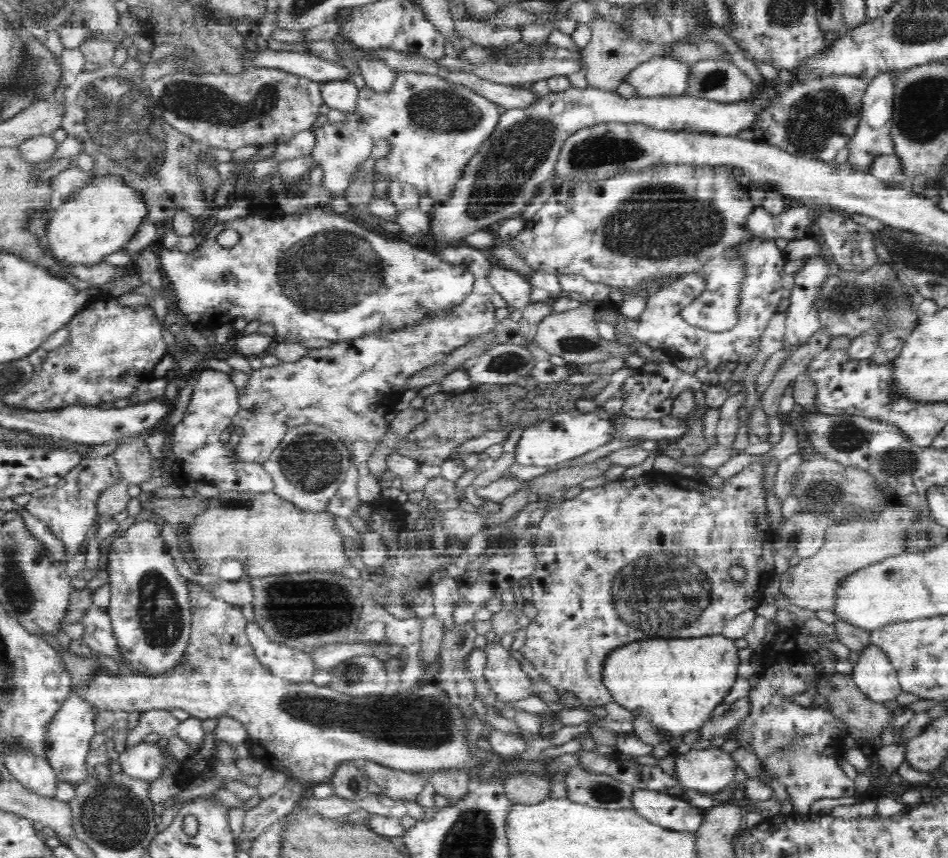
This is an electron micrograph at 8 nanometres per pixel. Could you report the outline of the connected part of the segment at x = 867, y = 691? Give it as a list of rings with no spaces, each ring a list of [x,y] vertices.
[[[872,644],[859,656],[851,677],[859,693],[874,704],[890,702],[903,692],[888,657]]]

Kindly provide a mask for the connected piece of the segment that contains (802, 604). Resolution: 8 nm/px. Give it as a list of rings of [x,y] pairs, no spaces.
[[[889,504],[881,515],[873,519],[857,518],[829,526],[825,542],[818,551],[779,575],[779,592],[790,604],[802,610],[831,610],[834,606],[834,588],[844,576],[905,551],[905,528],[912,520],[916,517],[910,509]]]

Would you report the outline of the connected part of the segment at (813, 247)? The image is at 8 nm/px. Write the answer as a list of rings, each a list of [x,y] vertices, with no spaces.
[[[810,234],[801,239],[793,239],[783,250],[785,257],[790,258],[790,260],[798,260],[798,258],[809,259],[810,257],[814,257],[814,259],[826,261],[830,269],[837,268],[837,262],[834,260],[834,256],[832,256],[830,247],[818,236]]]

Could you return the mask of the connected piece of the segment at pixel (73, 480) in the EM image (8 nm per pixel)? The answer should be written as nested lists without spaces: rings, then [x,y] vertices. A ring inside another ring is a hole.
[[[114,454],[81,458],[80,463],[74,466],[58,484],[35,490],[25,509],[34,518],[42,520],[56,534],[56,537],[65,543],[69,560],[79,553],[88,530],[98,516],[97,504],[101,494],[120,481],[123,481],[122,472]]]

